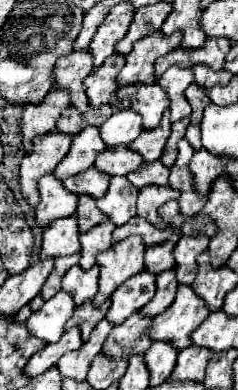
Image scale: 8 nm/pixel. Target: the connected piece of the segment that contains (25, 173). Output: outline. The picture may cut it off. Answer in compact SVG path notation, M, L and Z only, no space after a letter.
M58 131L34 139L32 153L24 155L20 163L20 191L30 207L36 207L40 199L36 191L38 179L56 169L56 165L66 157L70 145L72 139L68 139L68 135L60 135Z

